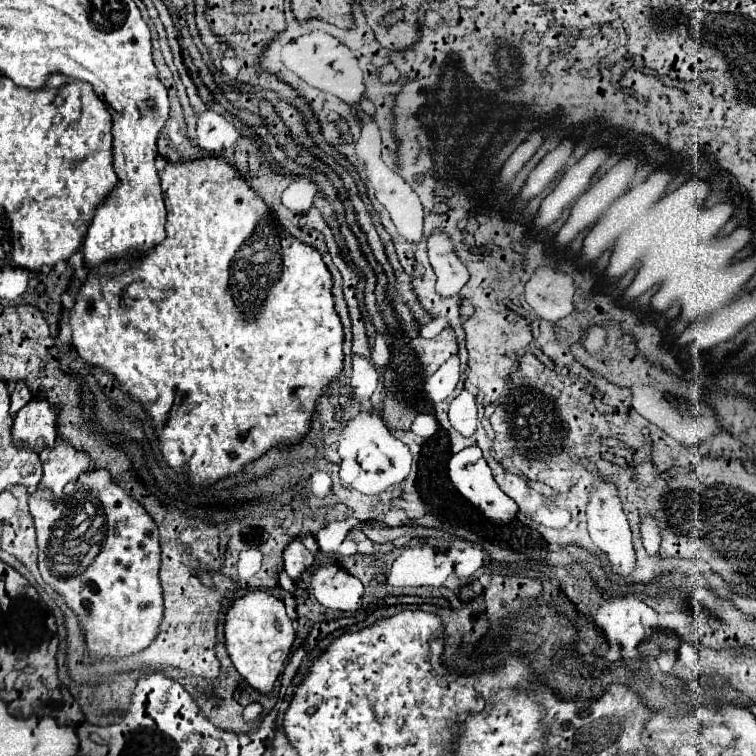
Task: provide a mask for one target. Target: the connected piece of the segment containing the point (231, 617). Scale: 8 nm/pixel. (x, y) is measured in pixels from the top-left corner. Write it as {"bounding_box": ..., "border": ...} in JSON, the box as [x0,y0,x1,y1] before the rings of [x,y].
{"bounding_box":[226,591,296,693],"border":[[[252,591],[236,599],[226,613],[226,649],[236,671],[260,693],[270,693],[284,671],[292,643],[296,639],[284,603],[266,591]]]}

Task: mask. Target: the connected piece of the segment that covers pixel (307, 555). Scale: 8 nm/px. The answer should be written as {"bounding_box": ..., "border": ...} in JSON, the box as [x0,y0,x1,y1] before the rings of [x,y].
{"bounding_box":[284,541,314,581],"border":[[[292,541],[284,551],[284,571],[292,581],[298,581],[302,573],[312,567],[314,553],[310,553],[300,541]]]}

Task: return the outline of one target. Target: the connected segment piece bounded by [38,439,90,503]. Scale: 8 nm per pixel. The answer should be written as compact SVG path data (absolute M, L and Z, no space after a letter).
M56 439L54 447L48 447L48 451L40 453L40 459L44 475L38 487L48 489L56 503L64 499L64 487L72 481L78 481L78 477L86 473L90 465L90 459L84 453L76 451L62 439Z

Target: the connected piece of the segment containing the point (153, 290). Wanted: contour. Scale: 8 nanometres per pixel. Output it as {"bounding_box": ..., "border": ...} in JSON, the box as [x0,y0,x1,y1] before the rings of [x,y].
{"bounding_box":[70,157,344,489],"border":[[[212,157],[212,159],[194,161],[194,163],[178,163],[178,165],[170,163],[170,165],[166,165],[164,171],[160,173],[160,181],[162,181],[164,201],[166,201],[166,209],[168,209],[166,239],[164,239],[158,247],[154,247],[152,251],[148,251],[146,257],[140,259],[140,261],[124,261],[124,263],[114,263],[114,265],[110,265],[110,267],[104,267],[104,265],[102,265],[102,267],[90,269],[88,279],[86,279],[86,283],[82,285],[82,289],[80,289],[78,297],[76,297],[76,303],[74,303],[72,311],[70,311],[70,327],[72,327],[72,339],[74,339],[74,347],[76,347],[78,355],[80,355],[88,365],[94,365],[94,367],[98,367],[98,369],[114,375],[116,381],[120,383],[120,389],[122,389],[124,393],[128,393],[132,401],[136,401],[136,403],[140,403],[140,405],[144,407],[144,411],[148,413],[152,425],[156,425],[154,431],[158,433],[160,453],[162,453],[162,457],[164,457],[164,463],[166,463],[168,467],[172,467],[174,471],[180,471],[180,473],[188,475],[188,479],[192,481],[192,485],[194,485],[196,489],[204,489],[204,487],[208,487],[208,485],[212,485],[212,483],[216,483],[216,481],[220,481],[220,479],[226,479],[226,477],[234,477],[234,475],[238,475],[238,473],[244,473],[246,465],[250,465],[250,463],[258,461],[260,457],[264,457],[272,447],[278,447],[278,445],[296,447],[296,445],[310,433],[310,425],[312,425],[312,417],[316,415],[318,401],[328,395],[330,383],[336,381],[336,379],[340,377],[342,369],[344,369],[344,365],[342,365],[342,359],[344,359],[344,355],[342,355],[342,323],[340,323],[340,319],[338,319],[338,315],[336,315],[336,311],[334,311],[334,299],[332,299],[332,291],[330,291],[330,289],[332,289],[332,275],[328,273],[328,269],[326,269],[322,257],[320,257],[320,253],[318,253],[314,247],[304,245],[304,243],[300,243],[298,239],[294,239],[292,235],[288,235],[288,233],[280,227],[278,219],[274,217],[274,211],[272,211],[262,199],[256,197],[256,193],[244,183],[244,179],[238,175],[238,171],[236,171],[228,161],[224,161],[224,159],[214,159],[214,157]]]}

